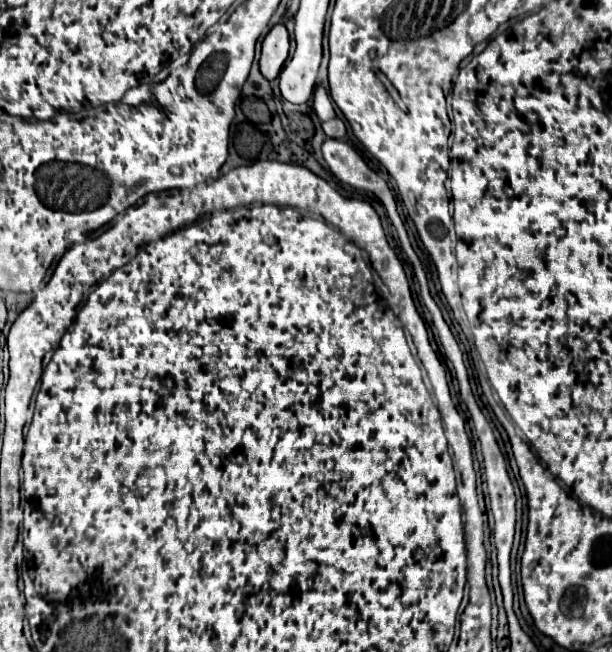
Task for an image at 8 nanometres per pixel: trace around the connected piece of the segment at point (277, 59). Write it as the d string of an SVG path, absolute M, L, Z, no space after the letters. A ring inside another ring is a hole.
M276 25L270 29L262 43L260 71L268 81L274 81L288 57L288 31L284 25Z

